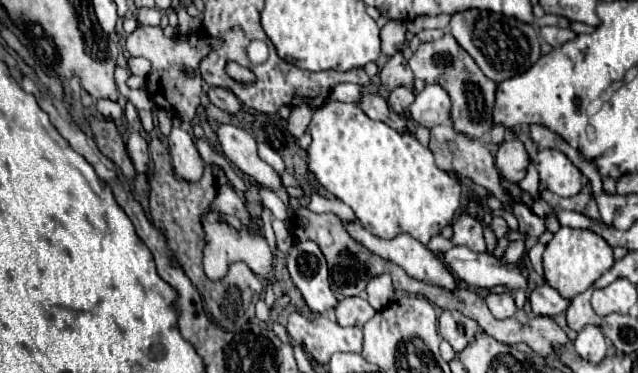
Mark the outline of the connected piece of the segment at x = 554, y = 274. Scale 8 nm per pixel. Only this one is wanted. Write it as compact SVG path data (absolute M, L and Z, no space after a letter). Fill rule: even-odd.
M561 227L553 239L547 243L543 253L543 271L545 281L561 293L565 299L573 299L585 289L589 289L603 273L607 273L613 267L613 247L599 237L597 233L589 229L571 229Z

